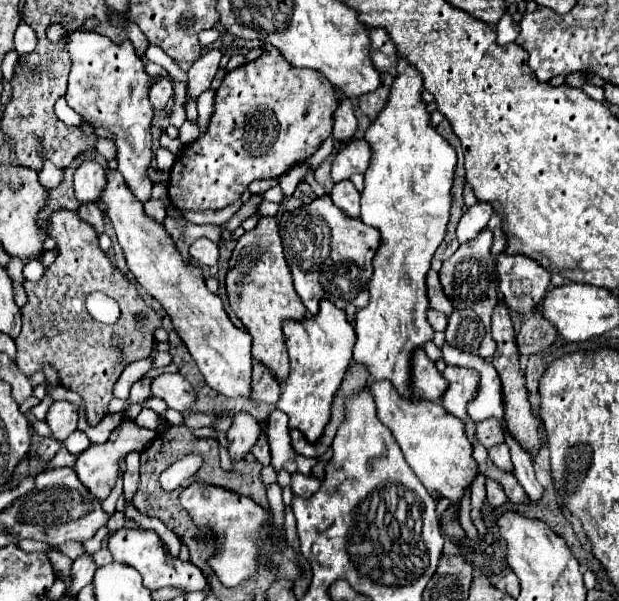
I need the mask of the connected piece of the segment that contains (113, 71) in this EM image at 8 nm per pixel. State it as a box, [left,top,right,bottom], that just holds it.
[66,31,154,203]

